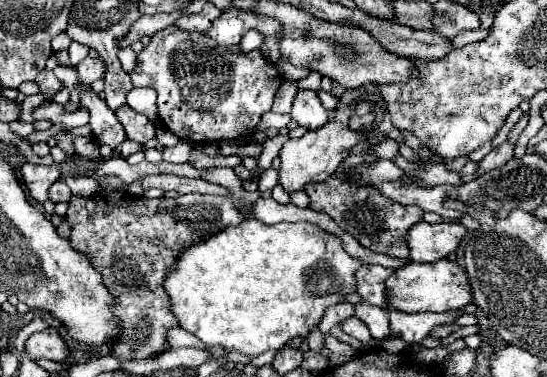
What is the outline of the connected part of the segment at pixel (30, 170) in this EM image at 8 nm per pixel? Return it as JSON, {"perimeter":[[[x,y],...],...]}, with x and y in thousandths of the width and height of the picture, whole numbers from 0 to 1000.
{"perimeter":[[[42,432],[38,464],[42,464],[46,496],[53,501],[53,517],[68,538],[82,538],[90,496],[112,469],[112,443],[108,443],[108,432],[97,432],[90,443],[60,438],[60,432]]]}

